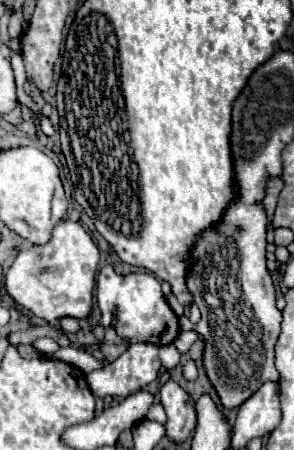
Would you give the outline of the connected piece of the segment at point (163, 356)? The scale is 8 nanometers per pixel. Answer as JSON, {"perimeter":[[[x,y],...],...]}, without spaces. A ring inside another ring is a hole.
{"perimeter":[[[172,343],[170,345],[162,345],[160,347],[160,361],[168,371],[172,371],[180,363],[180,351]]]}

